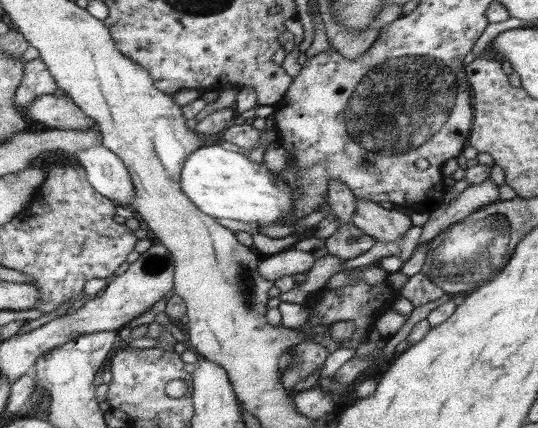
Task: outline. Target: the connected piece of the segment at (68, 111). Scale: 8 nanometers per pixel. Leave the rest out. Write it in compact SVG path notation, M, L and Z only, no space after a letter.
M36 97L36 101L26 107L26 115L36 127L56 129L56 131L92 131L96 129L94 119L88 119L70 97Z

